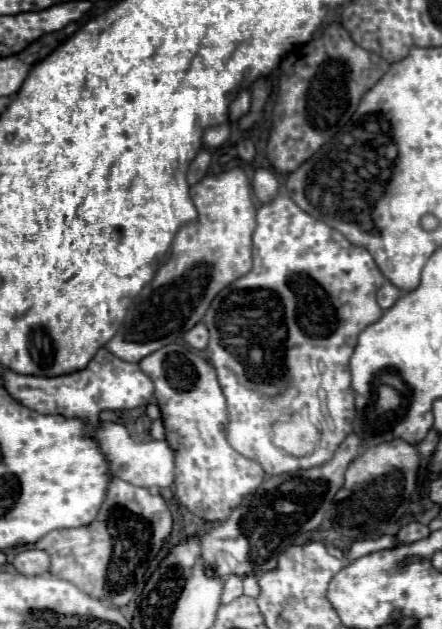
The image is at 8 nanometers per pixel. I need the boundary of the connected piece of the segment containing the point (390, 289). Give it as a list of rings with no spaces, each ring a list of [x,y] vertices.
[[[385,283],[377,293],[377,303],[383,309],[389,309],[399,299],[399,289],[393,283]]]

